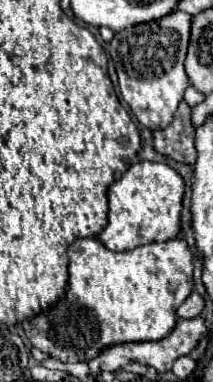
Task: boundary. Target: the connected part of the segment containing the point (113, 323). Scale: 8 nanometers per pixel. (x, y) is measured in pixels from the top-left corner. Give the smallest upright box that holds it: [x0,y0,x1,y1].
[24,238,192,362]

